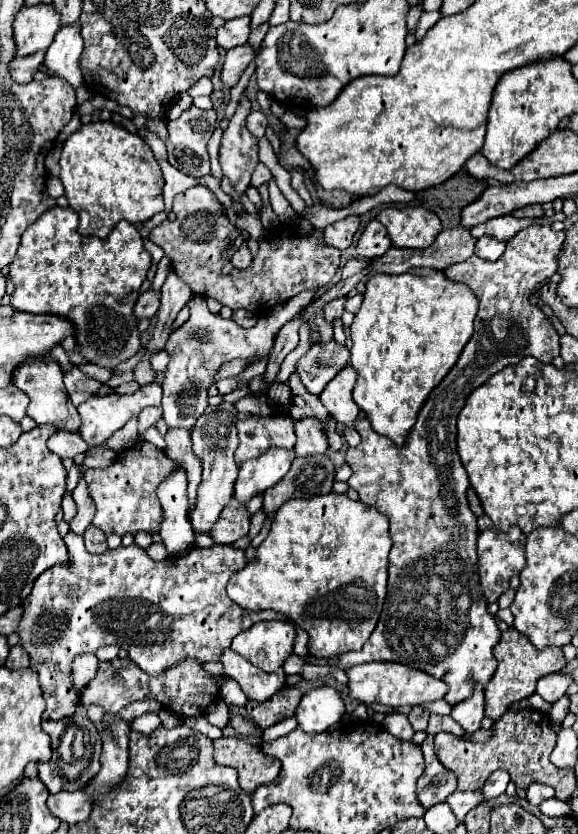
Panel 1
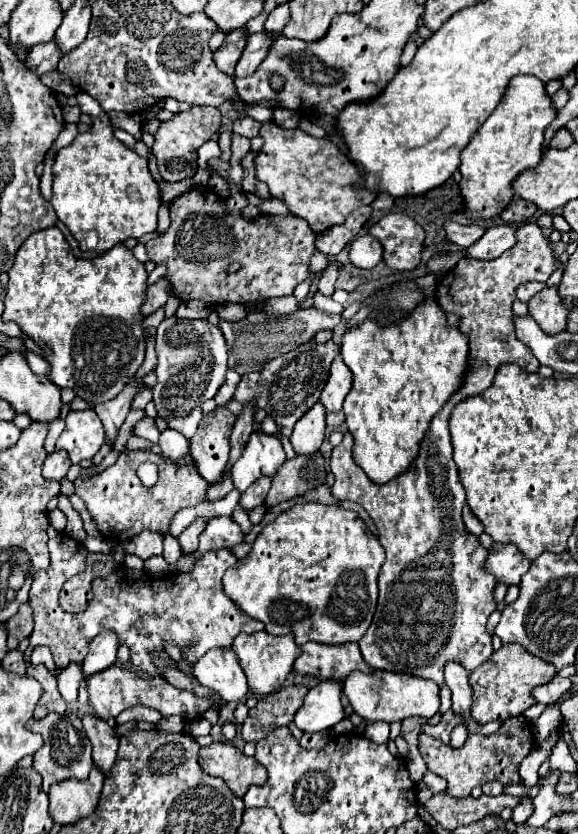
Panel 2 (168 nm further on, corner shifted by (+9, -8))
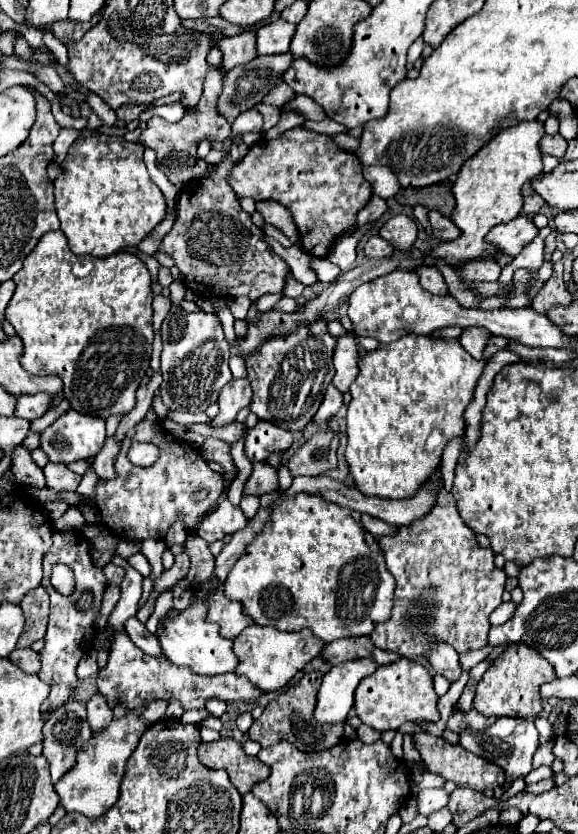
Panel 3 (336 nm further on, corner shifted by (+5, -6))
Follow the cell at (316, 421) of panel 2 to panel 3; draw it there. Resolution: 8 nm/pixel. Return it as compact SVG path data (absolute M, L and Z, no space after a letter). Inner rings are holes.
M328 386L326 394L324 394L324 400L322 400L316 416L312 418L312 422L314 422L316 426L328 422L328 418L332 418L332 416L340 410L340 406L342 406L342 394L340 394L334 386Z

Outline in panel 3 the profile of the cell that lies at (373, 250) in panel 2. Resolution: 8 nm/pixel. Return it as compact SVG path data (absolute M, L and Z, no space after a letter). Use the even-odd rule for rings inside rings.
M370 236L368 242L366 242L366 246L364 246L366 258L372 258L372 260L386 258L386 256L390 256L392 252L394 252L394 248L392 248L386 240L382 240L380 236Z

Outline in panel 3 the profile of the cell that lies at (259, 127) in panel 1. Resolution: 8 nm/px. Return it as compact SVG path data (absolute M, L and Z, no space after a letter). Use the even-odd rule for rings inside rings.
M252 108L236 116L232 124L234 134L244 134L244 132L262 132L262 116Z

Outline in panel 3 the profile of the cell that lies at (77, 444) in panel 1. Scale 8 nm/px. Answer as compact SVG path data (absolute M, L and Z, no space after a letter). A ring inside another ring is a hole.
M48 462L44 466L44 476L46 476L46 486L52 490L76 490L82 476L74 474L66 464L54 464Z

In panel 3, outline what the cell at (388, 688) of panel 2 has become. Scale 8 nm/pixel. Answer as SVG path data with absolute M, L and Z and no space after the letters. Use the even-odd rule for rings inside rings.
M400 658L394 664L380 666L372 676L366 676L356 688L356 714L358 718L376 730L398 730L404 722L438 722L440 712L436 708L438 694L434 692L430 672L412 660Z

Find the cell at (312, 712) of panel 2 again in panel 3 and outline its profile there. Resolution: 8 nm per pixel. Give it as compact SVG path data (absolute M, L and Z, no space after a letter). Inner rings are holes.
M352 660L332 666L324 674L318 690L318 702L314 708L314 720L318 724L344 722L348 710L354 704L354 690L358 682L370 676L378 668L372 660Z

